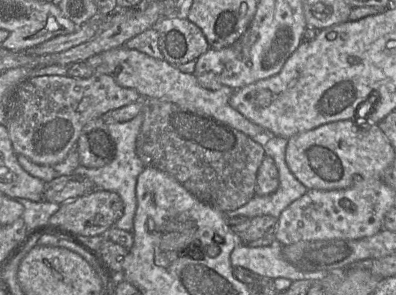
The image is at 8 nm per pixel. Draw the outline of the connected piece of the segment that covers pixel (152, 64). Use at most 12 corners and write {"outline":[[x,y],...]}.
{"outline":[[123,46],[103,73],[142,99],[205,114],[254,140],[269,136],[215,91],[164,59]]}

